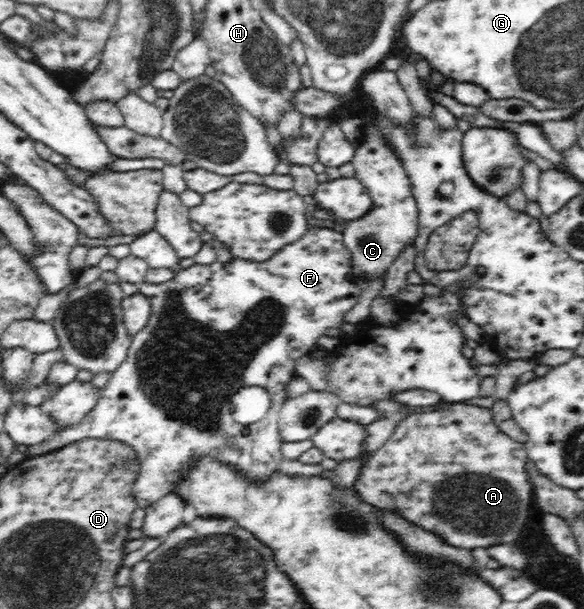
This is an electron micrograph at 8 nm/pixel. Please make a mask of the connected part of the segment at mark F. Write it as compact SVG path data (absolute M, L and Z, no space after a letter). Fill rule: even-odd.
M310 228L308 233L305 233L301 240L294 242L292 245L287 245L281 249L273 258L263 263L249 262L247 260L231 260L229 263L221 264L218 261L211 263L211 265L193 264L189 268L183 268L179 273L175 274L170 281L161 284L149 284L147 282L139 285L139 293L149 298L151 302L151 317L147 321L147 325L141 329L137 335L132 336L131 345L128 350L128 357L126 361L112 373L106 386L102 388L101 397L94 405L94 408L87 413L87 415L78 423L68 428L55 431L53 435L49 435L45 441L37 443L37 445L28 446L28 453L26 455L39 456L47 452L51 452L65 445L69 445L75 441L81 441L85 438L95 439L109 439L115 441L122 441L130 445L136 453L136 457L140 461L140 473L137 481L133 483L133 496L135 497L137 507L145 509L153 502L162 499L165 495L171 494L173 487L177 485L177 481L181 479L181 469L189 465L191 459L201 457L201 455L208 455L211 459L217 461L225 461L225 465L233 465L245 475L251 483L263 483L269 479L269 475L273 475L275 471L279 471L281 465L282 453L281 434L278 428L278 419L281 407L287 398L285 387L297 375L294 370L294 364L297 359L301 357L311 356L317 351L317 339L325 333L329 327L340 327L343 323L344 315L353 309L357 303L358 297L361 297L363 286L360 281L354 280L351 277L351 262L349 249L343 242L342 233L337 233L333 229L316 229ZM247 385L257 385L257 387L265 387L269 391L271 398L271 407L266 415L251 425L242 425L233 421L231 411L231 397Z

